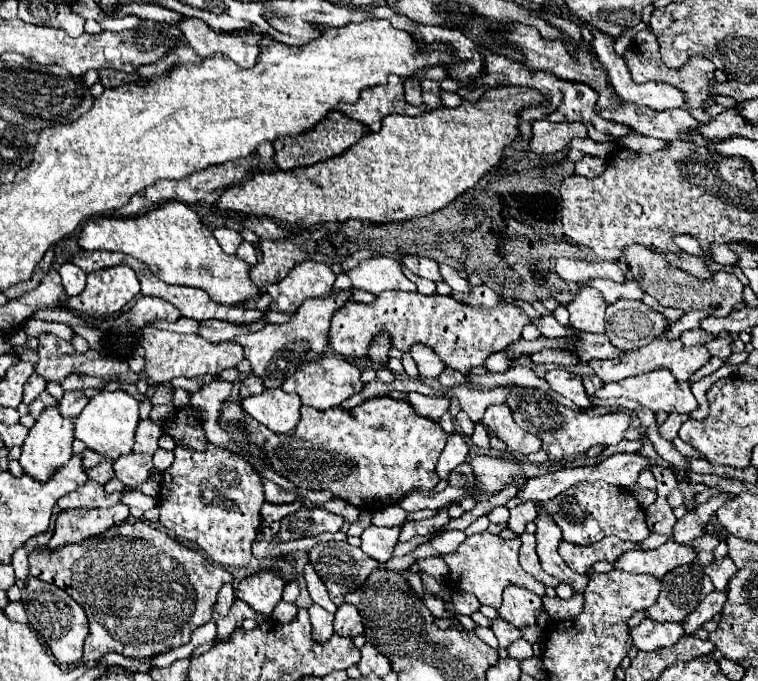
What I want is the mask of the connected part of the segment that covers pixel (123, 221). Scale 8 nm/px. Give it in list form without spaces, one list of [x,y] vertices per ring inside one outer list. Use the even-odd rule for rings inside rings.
[[[176,200],[134,218],[90,218],[82,230],[80,246],[84,250],[110,250],[130,254],[146,264],[152,274],[166,284],[202,288],[218,304],[232,306],[262,296],[262,288],[256,286],[248,276],[250,266],[244,260],[220,250],[214,234],[200,222],[198,214]]]

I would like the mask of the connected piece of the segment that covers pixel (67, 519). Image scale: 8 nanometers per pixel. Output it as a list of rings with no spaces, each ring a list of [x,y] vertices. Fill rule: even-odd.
[[[116,504],[112,508],[100,510],[62,510],[56,518],[56,530],[52,540],[48,542],[50,550],[60,548],[64,544],[82,542],[86,538],[92,538],[96,534],[102,534],[110,526],[116,526],[124,522],[130,516],[128,506]]]

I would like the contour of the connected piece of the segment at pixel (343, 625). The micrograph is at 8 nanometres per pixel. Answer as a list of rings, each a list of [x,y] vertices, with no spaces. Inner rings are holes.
[[[342,604],[338,608],[338,612],[334,614],[334,632],[340,634],[340,636],[348,636],[348,638],[364,634],[362,618],[360,618],[356,606]]]

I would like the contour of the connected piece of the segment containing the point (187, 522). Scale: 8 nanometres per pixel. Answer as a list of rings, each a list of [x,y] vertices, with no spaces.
[[[212,442],[206,444],[206,450],[192,450],[188,446],[176,446],[174,448],[174,462],[170,468],[162,474],[160,484],[160,524],[178,540],[190,540],[198,544],[208,558],[222,566],[232,568],[246,568],[252,560],[250,544],[256,538],[256,532],[260,528],[260,508],[264,504],[264,494],[260,486],[262,478],[258,472],[248,464],[246,458],[240,454],[220,448]]]

